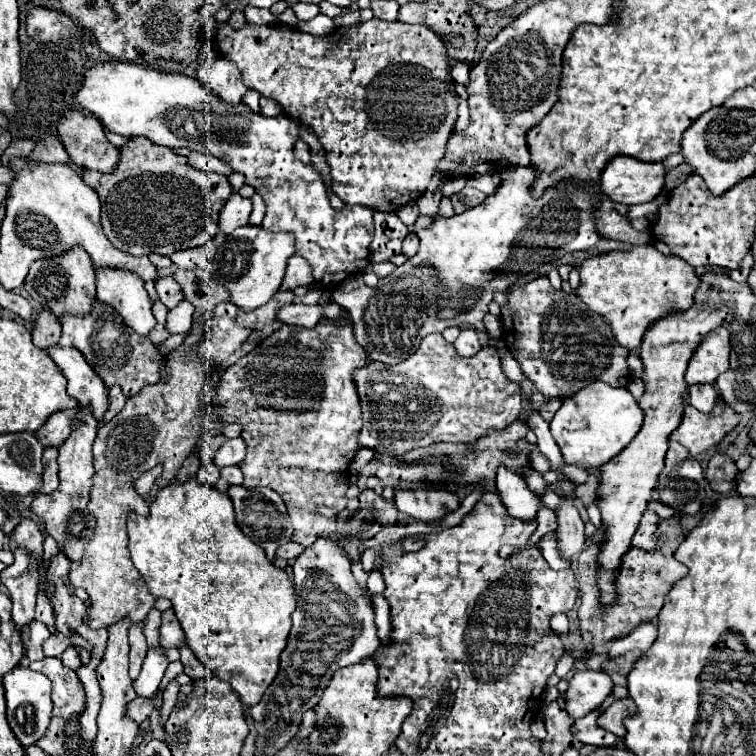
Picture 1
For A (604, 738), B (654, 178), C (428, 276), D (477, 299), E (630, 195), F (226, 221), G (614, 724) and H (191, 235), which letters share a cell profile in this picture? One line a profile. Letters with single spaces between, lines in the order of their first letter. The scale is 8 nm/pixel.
A
B E
C D
F
G
H

